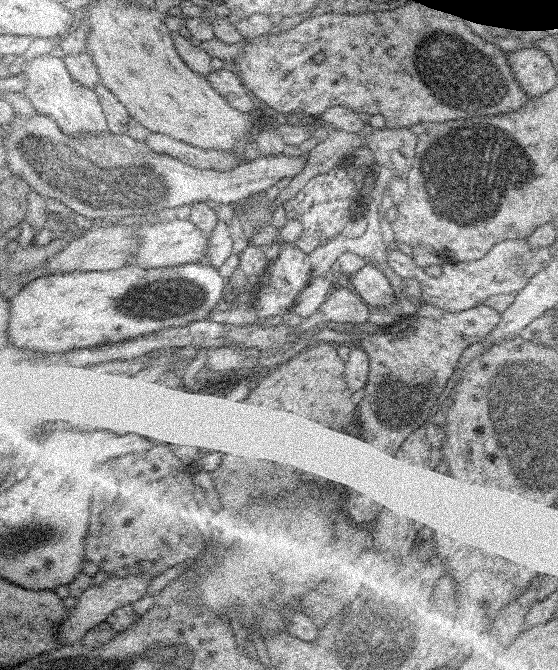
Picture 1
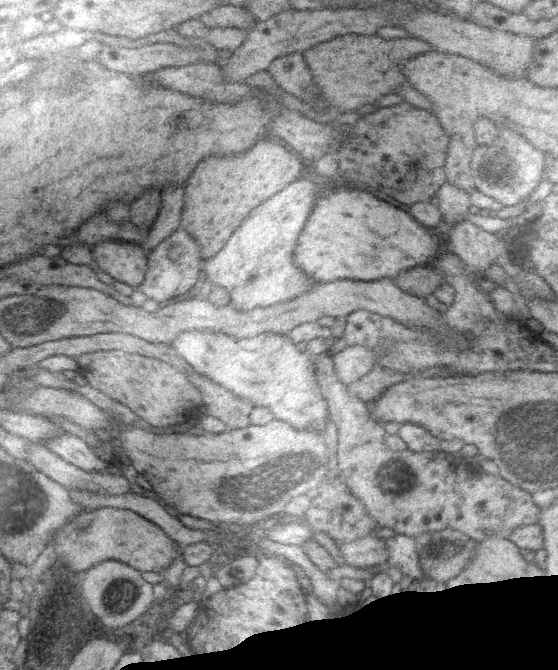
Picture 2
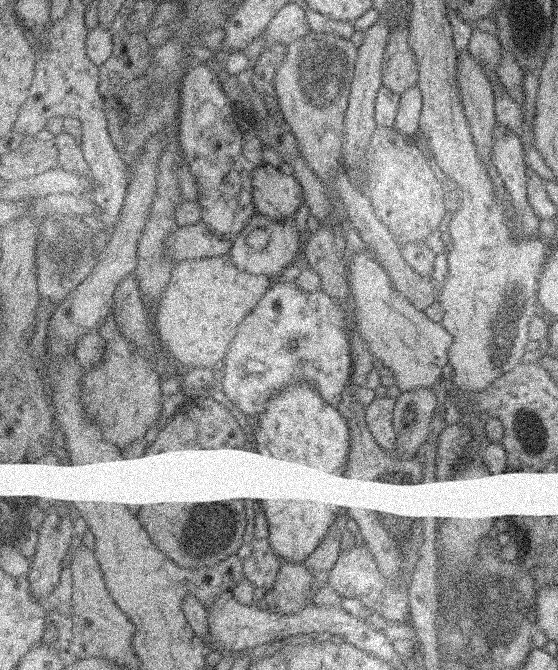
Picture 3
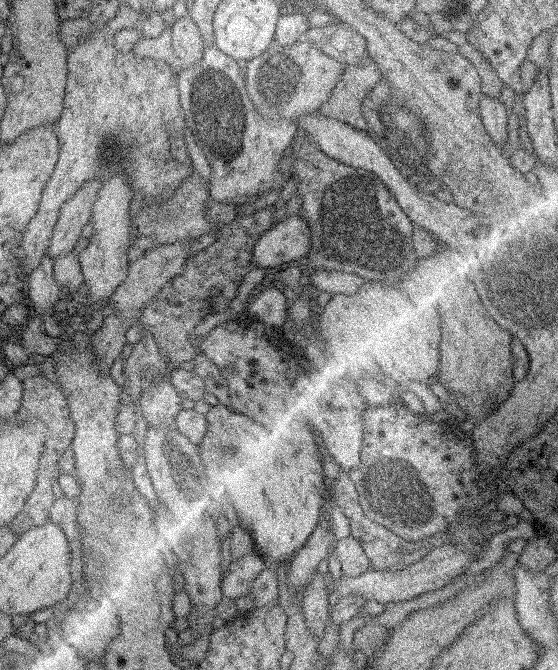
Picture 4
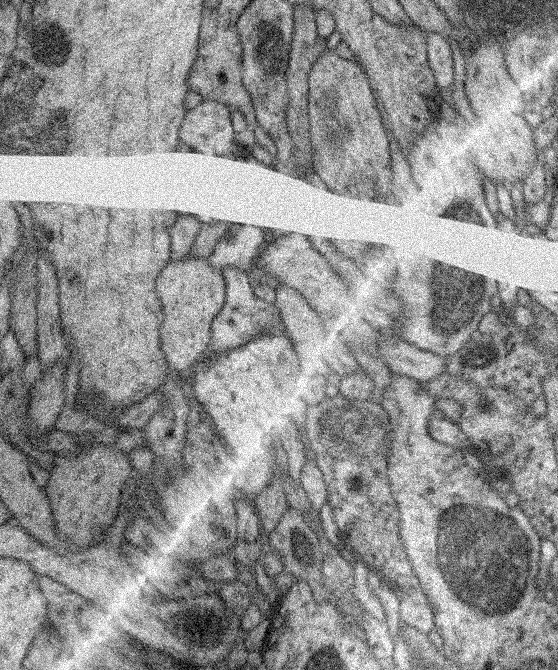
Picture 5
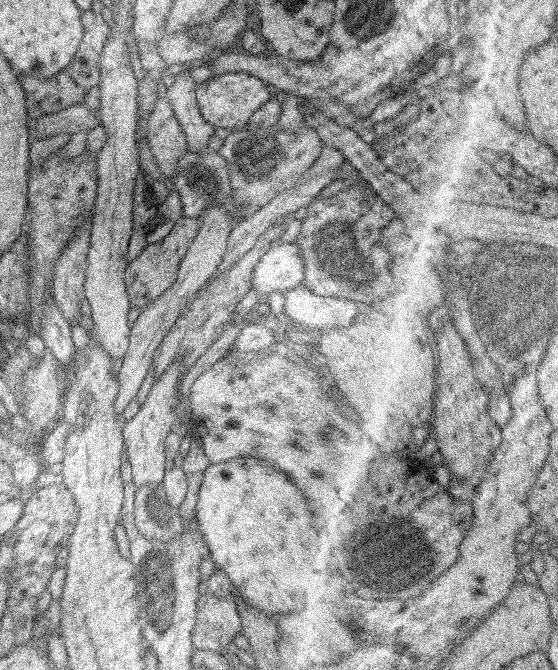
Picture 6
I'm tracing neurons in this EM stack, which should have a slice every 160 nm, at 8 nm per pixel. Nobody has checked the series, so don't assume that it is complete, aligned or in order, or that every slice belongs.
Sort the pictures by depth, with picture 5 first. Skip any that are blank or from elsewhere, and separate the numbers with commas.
5, 2, 3, 6, 4, 1

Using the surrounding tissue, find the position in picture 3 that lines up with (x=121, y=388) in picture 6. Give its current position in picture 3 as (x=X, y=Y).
(x=450, y=294)

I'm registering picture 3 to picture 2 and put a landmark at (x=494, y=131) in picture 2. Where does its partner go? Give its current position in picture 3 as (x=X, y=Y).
(x=178, y=605)

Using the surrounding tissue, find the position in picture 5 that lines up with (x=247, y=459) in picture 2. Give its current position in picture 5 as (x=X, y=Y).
(x=417, y=295)

